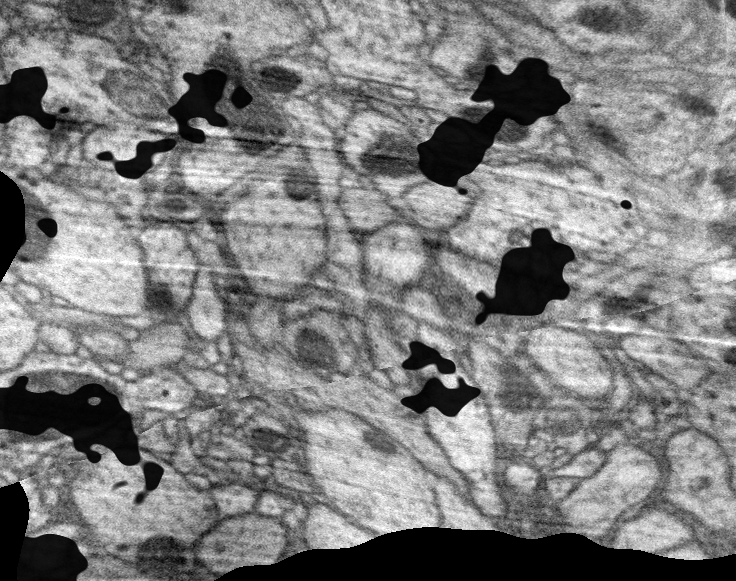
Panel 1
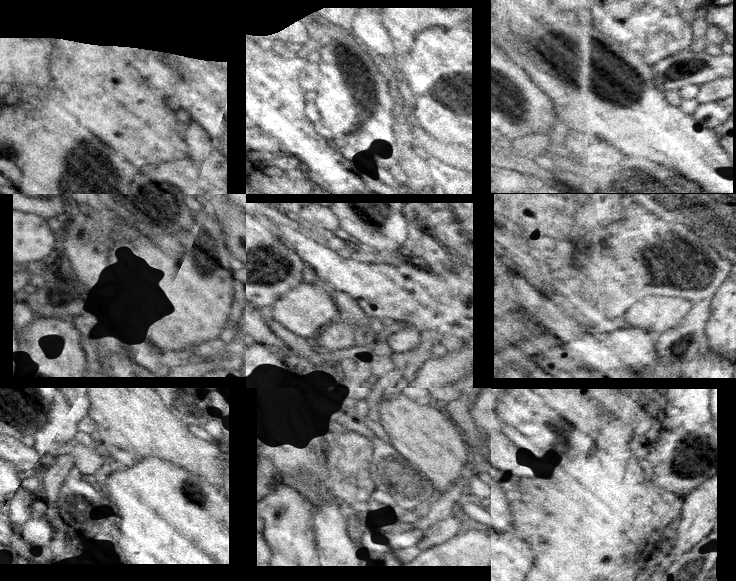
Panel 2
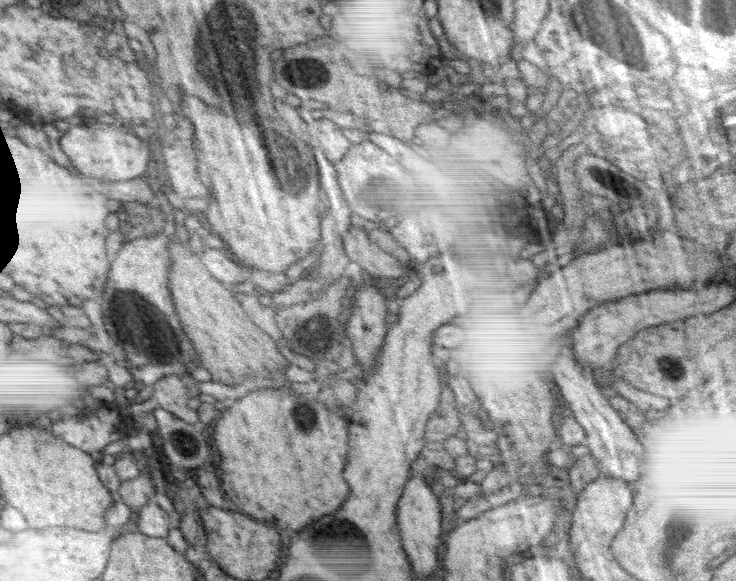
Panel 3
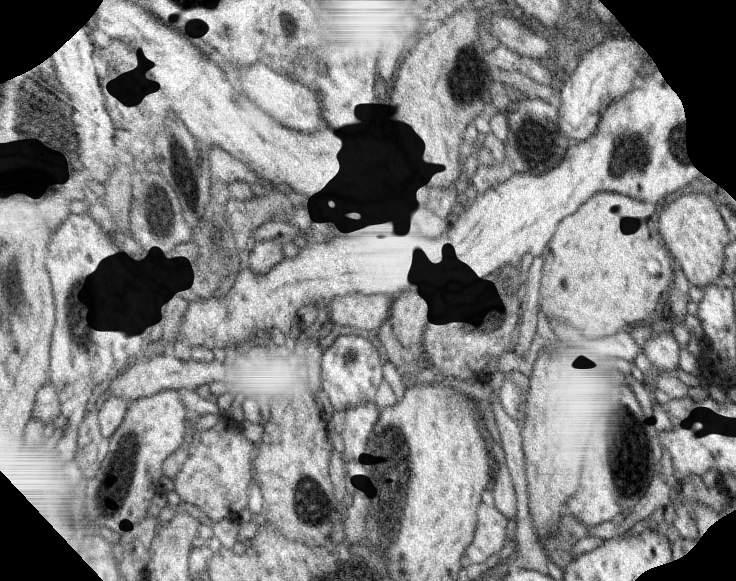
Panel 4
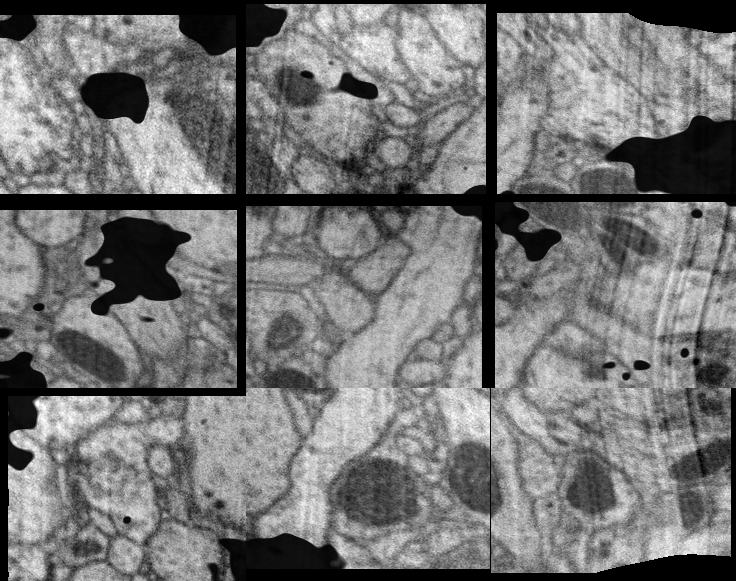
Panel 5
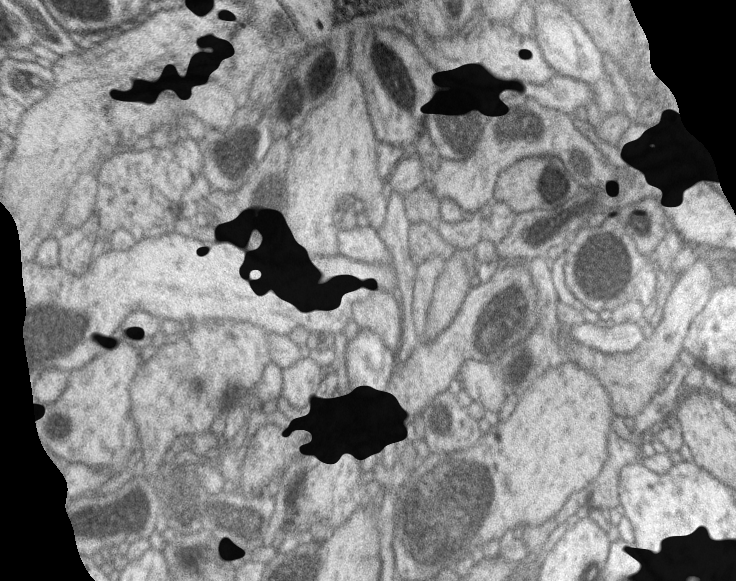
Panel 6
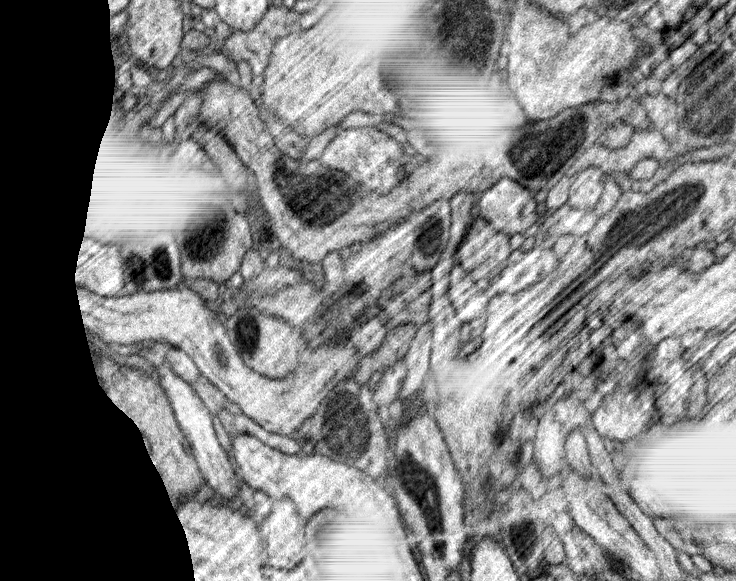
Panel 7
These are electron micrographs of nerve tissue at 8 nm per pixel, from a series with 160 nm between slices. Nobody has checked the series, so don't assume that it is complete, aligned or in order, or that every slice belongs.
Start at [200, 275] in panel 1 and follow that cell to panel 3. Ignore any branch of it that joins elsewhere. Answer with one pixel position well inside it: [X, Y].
[170, 393]

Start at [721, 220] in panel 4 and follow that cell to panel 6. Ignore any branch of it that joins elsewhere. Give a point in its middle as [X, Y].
[716, 434]

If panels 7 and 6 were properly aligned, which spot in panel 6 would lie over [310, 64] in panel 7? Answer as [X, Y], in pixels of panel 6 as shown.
[558, 460]

